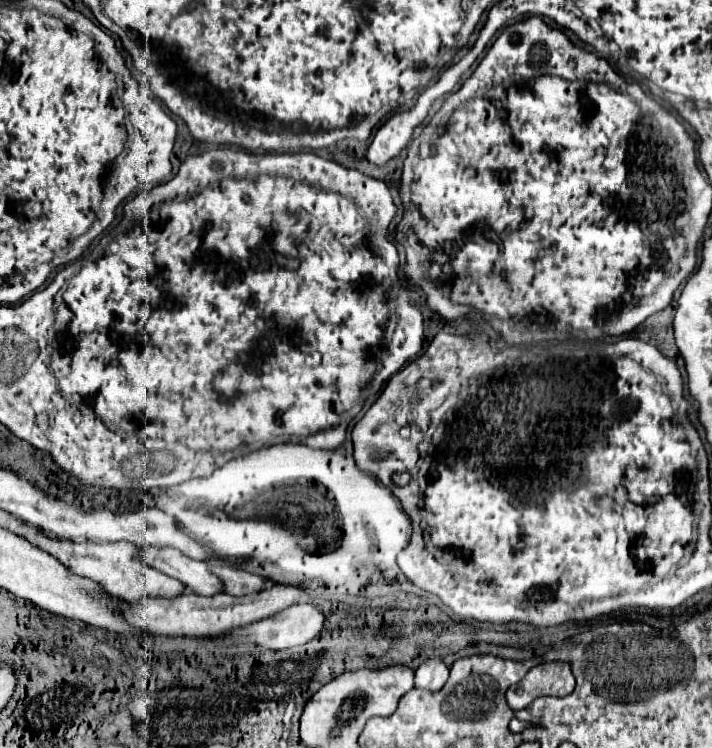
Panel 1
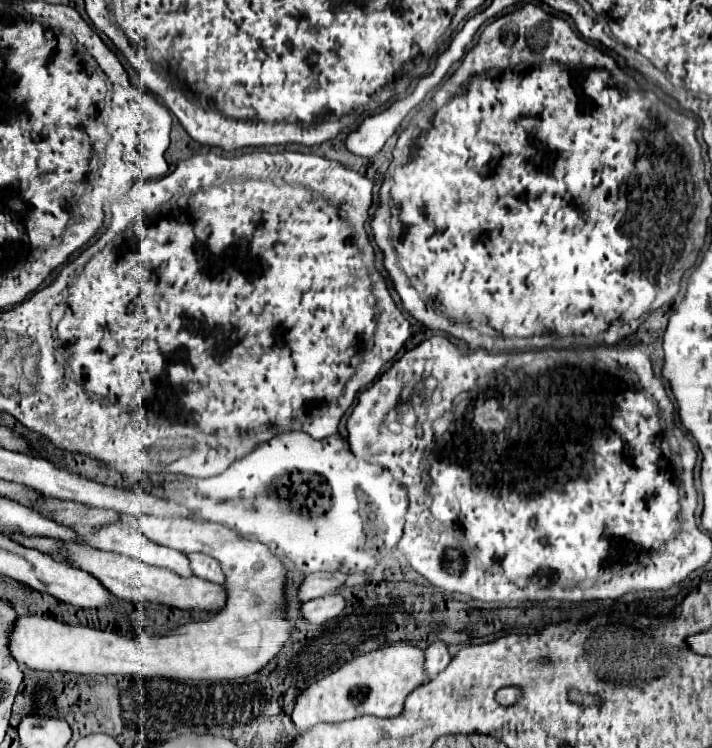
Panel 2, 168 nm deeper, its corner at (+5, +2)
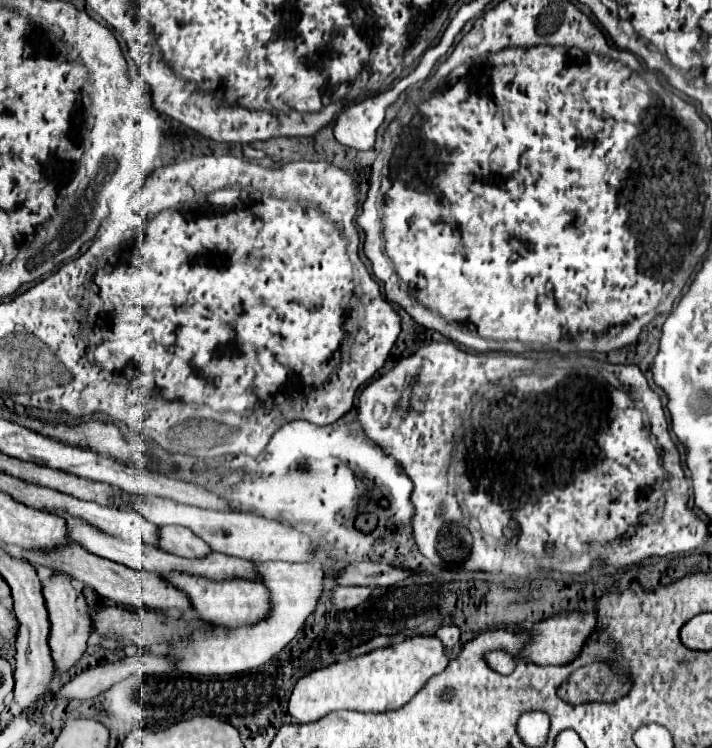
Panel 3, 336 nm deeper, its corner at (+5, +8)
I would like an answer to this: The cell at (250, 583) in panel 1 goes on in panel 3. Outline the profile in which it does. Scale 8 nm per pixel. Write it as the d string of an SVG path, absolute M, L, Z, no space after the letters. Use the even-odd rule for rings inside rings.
M162 526L158 546L160 550L166 550L180 558L204 558L208 552L212 552L202 538L196 538L196 534L184 526Z

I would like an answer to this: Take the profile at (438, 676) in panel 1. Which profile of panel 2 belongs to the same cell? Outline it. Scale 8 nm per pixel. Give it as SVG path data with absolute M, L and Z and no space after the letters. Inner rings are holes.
M398 642L364 656L356 656L354 660L346 662L330 676L318 680L316 684L310 684L296 698L292 722L296 724L298 732L304 732L320 722L344 722L358 718L362 714L376 714L382 718L398 716L404 708L404 700L408 698L408 694L414 688L418 688L426 680L426 676L430 680L438 676L450 664L450 660L452 658L444 642L430 644L426 652L412 644ZM424 654L426 654L426 662L424 662Z

